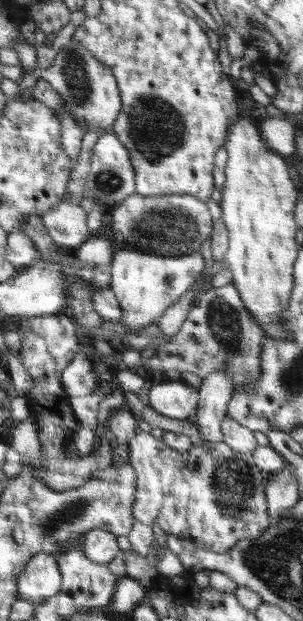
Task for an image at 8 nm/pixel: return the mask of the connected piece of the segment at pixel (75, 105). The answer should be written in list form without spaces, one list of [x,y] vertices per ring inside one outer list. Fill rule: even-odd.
[[[72,42],[59,50],[50,67],[37,67],[31,72],[24,72],[23,79],[18,85],[23,92],[33,89],[38,80],[47,81],[51,88],[62,96],[68,111],[83,132],[89,135],[93,132],[101,135],[111,132],[122,105],[117,80],[111,74],[111,69],[89,54],[86,48],[71,44]]]

